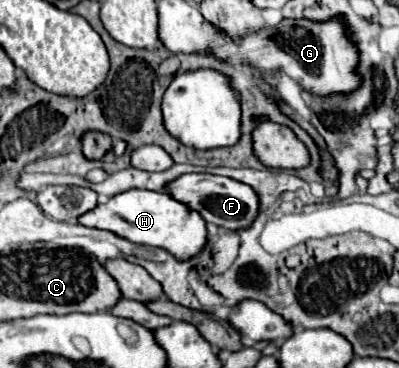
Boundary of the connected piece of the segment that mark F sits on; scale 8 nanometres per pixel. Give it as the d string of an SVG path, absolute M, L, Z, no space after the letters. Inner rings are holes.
M208 173L180 175L166 185L166 191L176 201L198 211L204 221L214 223L218 227L242 229L242 227L248 227L254 221L254 217L258 215L258 197L252 191L252 187L232 181L230 177L218 177L218 175L208 175Z

